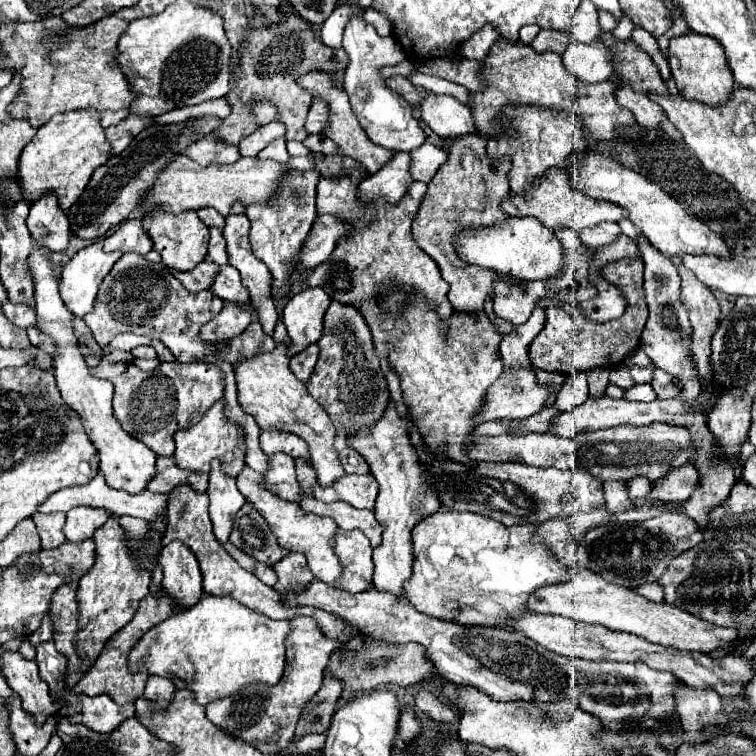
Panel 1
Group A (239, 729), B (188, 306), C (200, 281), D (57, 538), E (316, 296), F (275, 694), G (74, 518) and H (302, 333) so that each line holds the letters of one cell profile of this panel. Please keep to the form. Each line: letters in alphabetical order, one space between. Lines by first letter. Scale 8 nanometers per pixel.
A F
B
C
D
E H
G

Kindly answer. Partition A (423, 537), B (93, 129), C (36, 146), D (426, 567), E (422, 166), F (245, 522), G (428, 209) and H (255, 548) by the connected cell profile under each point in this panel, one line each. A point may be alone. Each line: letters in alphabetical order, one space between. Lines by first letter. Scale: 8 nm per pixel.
A D
B C
E
F H
G

